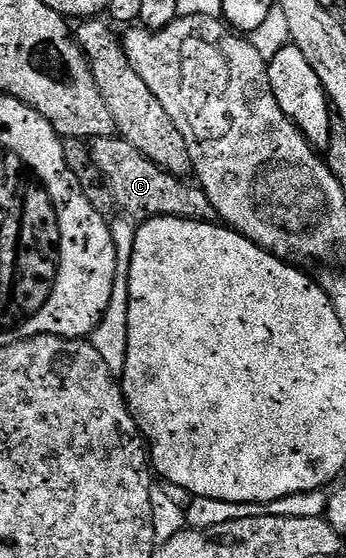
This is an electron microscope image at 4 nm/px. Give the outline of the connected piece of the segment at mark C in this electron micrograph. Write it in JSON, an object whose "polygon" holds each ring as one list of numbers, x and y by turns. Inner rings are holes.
{"polygon":[[121,136,112,138,96,138,89,143,88,152,92,156,92,160,96,164,96,168,100,168,102,175,106,177,107,184,112,188,114,200,123,215,129,216,134,220,145,220,148,218,187,218,193,222,214,222,216,215,212,204,208,200,208,196,202,191,197,181,189,180,177,174,170,174,166,170,162,170,152,160,148,160,148,156,144,156,136,148,132,148,132,144,128,144,126,139]]}

